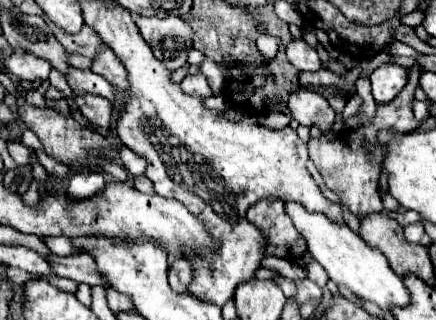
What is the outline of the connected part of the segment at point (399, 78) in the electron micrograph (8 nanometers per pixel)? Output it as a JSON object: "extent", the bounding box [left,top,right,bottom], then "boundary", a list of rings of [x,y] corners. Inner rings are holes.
{"extent":[370,65,408,103],"boundary":[[[380,65],[370,75],[372,95],[376,103],[392,101],[408,83],[408,69],[400,65]]]}

